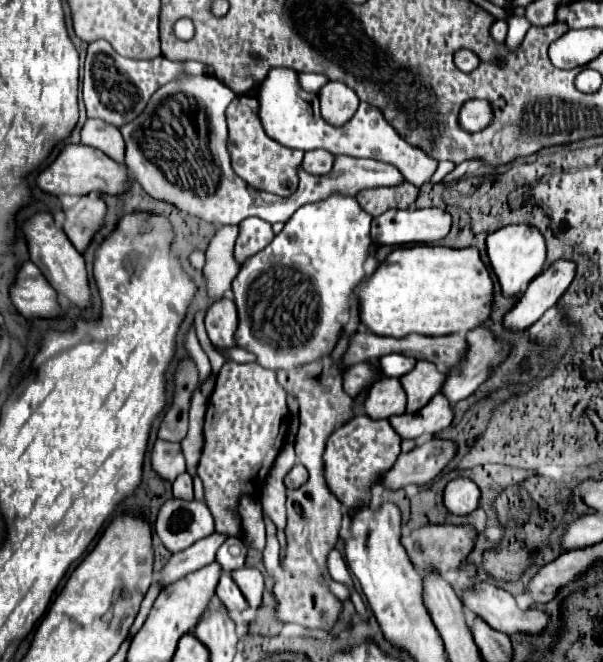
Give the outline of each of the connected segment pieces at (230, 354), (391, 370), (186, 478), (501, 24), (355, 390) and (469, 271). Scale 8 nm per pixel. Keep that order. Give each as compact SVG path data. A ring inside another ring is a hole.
M233 347L233 351L219 351L227 361L235 361L235 363L251 363L255 361L255 355L251 355L249 351L241 349L241 347Z
M391 353L391 355L381 357L381 369L383 369L383 375L387 375L387 377L405 375L405 373L409 373L409 369L415 367L415 363L417 361L413 357L407 357L401 353Z
M183 473L173 481L173 495L177 499L193 499L193 479L189 473Z
M505 19L496 20L495 23L491 26L491 36L497 42L505 41L507 34L507 21Z
M357 363L345 371L345 393L349 397L357 397L371 381L373 381L373 369L369 363Z
M413 245L393 251L373 275L359 285L361 299L361 323L373 333L383 337L403 337L411 333L419 335L447 335L467 333L483 325L493 311L493 279L481 261L477 247L449 249L443 245Z

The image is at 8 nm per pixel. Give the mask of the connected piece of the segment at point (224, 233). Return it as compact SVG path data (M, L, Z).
M221 227L209 243L207 263L205 263L205 281L207 295L219 299L231 291L231 281L239 273L239 263L233 257L233 245L237 239L239 227Z

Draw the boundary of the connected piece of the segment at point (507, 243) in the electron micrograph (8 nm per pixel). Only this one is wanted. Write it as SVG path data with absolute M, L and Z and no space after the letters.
M517 223L517 225L505 225L493 233L489 233L487 237L487 253L491 259L491 267L495 271L495 275L499 277L503 295L513 295L517 293L517 297L527 289L527 285L545 269L545 259L547 259L547 245L545 245L545 237L541 235L541 231L533 225L525 225L525 223Z

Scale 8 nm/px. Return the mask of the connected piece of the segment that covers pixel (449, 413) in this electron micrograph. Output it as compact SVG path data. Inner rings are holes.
M437 393L417 413L403 413L403 415L389 417L389 423L401 435L401 439L417 439L423 433L435 435L447 429L451 421L453 421L453 407L441 393Z

